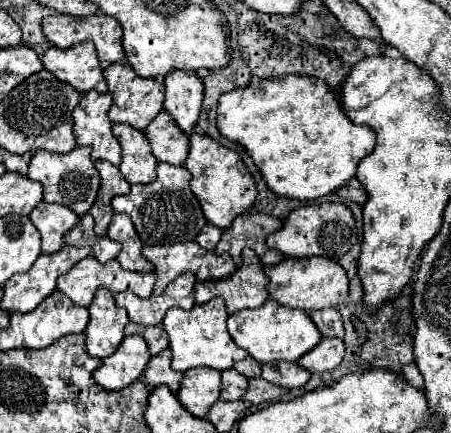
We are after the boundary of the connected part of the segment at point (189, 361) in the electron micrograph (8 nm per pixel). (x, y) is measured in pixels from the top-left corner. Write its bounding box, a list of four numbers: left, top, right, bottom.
[162,297,246,373]

